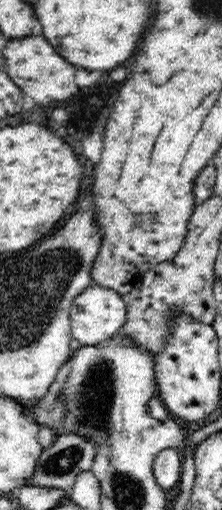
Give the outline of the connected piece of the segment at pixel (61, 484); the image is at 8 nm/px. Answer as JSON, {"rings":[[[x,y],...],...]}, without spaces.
{"rings":[[[73,434],[57,437],[51,446],[43,448],[32,472],[24,479],[29,487],[52,487],[69,494],[75,479],[91,469],[93,444]]]}

